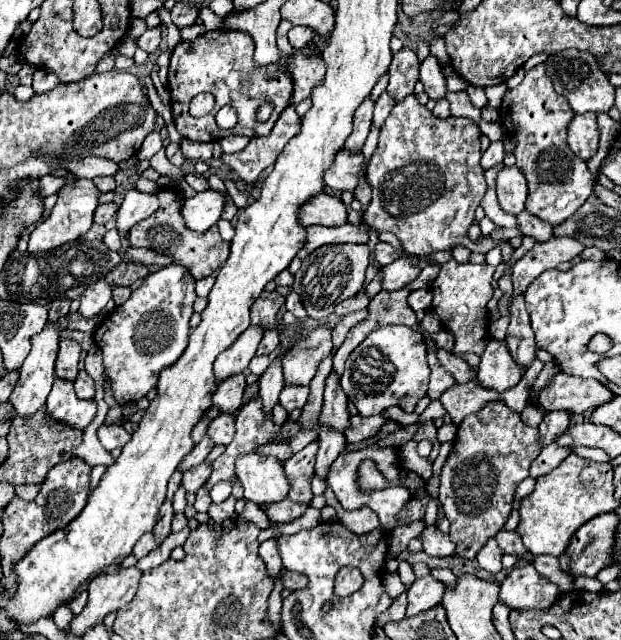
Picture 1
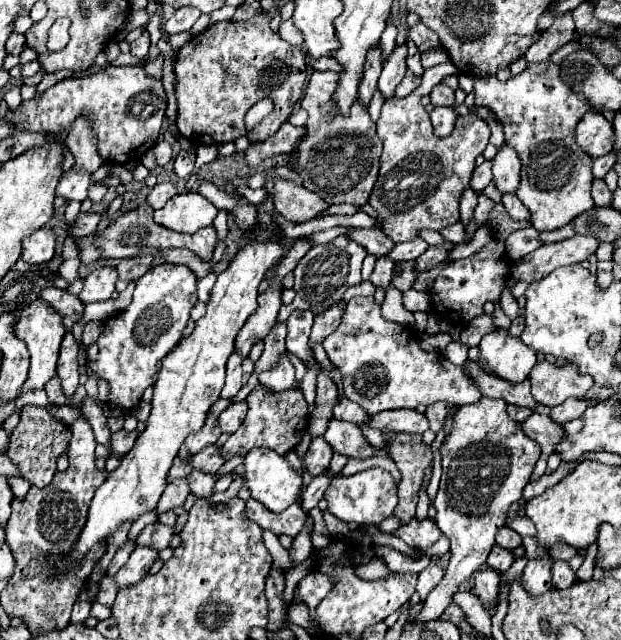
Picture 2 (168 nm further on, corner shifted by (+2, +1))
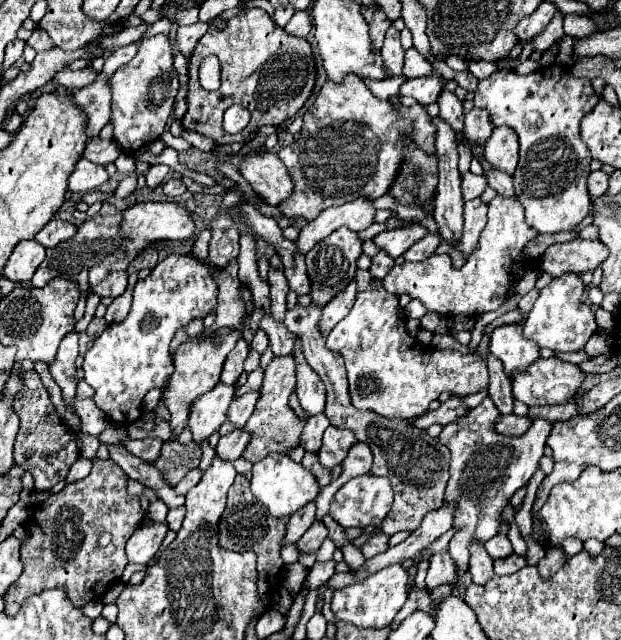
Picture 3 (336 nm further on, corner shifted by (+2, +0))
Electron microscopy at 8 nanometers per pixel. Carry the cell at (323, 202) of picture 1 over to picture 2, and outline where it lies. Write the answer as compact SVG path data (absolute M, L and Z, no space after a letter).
M268 181L266 191L274 195L274 207L292 223L306 223L328 209L328 203L316 193L294 185L292 181Z

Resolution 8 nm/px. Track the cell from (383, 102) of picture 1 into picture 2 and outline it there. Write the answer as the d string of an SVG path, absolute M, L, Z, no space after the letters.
M398 45L384 63L382 75L378 79L378 91L382 93L384 101L394 97L394 89L402 81L404 73L406 73L406 45Z

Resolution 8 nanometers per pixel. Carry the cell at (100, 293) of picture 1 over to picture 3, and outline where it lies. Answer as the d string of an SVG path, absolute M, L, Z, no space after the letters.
M112 272L104 282L100 282L98 286L94 286L92 290L98 296L118 298L120 294L124 294L126 288L128 288L128 274L126 272Z

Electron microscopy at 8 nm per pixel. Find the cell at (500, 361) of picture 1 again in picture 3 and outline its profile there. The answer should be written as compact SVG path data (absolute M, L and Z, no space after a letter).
M504 324L492 332L490 352L502 360L506 374L526 370L528 364L540 358L538 344L524 338L522 324Z

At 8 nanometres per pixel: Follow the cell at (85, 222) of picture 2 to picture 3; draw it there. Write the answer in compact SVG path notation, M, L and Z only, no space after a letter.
M52 218L34 238L44 246L44 248L52 248L56 244L60 244L62 240L68 240L76 234L76 224L64 222L60 218Z

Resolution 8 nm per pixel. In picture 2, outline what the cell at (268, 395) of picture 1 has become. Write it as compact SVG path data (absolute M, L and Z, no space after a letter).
M276 323L276 327L264 339L264 353L260 355L260 359L254 365L256 375L260 375L262 371L268 371L268 369L276 369L280 355L286 353L284 343L286 343L286 325Z

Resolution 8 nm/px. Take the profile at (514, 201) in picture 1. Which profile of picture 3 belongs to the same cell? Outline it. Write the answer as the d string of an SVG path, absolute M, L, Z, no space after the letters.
M494 128L492 136L486 140L486 160L508 174L514 174L518 164L518 136L512 128Z

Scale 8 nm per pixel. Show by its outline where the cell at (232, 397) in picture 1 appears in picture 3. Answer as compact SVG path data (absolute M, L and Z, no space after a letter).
M240 338L240 340L236 342L234 350L230 352L230 356L228 356L226 362L224 362L224 368L222 368L222 374L220 374L220 380L222 380L224 384L234 386L234 382L236 382L238 376L242 374L242 364L244 364L246 356L248 356L248 344L246 344L244 338Z

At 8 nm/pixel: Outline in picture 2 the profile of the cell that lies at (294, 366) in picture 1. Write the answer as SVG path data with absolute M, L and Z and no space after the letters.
M336 303L332 305L328 311L320 313L314 317L314 325L312 325L312 333L310 333L310 349L316 345L316 343L322 343L332 331L336 331L336 327L340 325L340 319L342 319L342 313L344 313L344 303Z

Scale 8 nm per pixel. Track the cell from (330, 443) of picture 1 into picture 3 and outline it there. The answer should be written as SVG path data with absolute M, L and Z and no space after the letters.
M310 502L306 508L302 508L302 510L298 510L296 514L290 516L290 522L286 524L286 534L284 534L282 546L294 544L312 526L314 512L316 512L316 506L314 506L314 502Z

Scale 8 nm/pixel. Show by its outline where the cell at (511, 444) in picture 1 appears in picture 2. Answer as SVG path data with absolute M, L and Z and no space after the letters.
M482 397L472 405L462 405L454 415L452 433L442 443L442 481L436 495L436 525L450 539L450 565L438 587L424 601L418 623L438 619L452 603L458 585L474 575L486 561L494 535L504 527L508 509L522 497L534 465L540 457L540 445L524 435L520 423L512 421L502 399Z

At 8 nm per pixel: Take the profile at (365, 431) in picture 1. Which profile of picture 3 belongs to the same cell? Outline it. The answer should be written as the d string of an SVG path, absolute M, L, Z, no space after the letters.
M450 396L444 404L440 404L438 410L426 412L424 416L412 420L412 424L418 426L418 428L428 428L428 426L432 426L432 424L450 424L450 422L454 422L456 418L466 416L468 410L470 410L470 408L466 408L466 406L462 404L462 398L460 398L460 396Z

